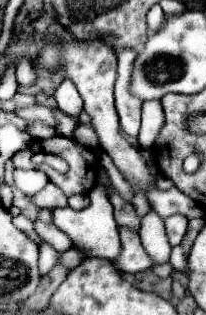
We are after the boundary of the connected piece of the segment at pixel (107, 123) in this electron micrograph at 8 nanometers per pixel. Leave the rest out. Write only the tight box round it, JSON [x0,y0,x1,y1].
[40,41,156,219]

